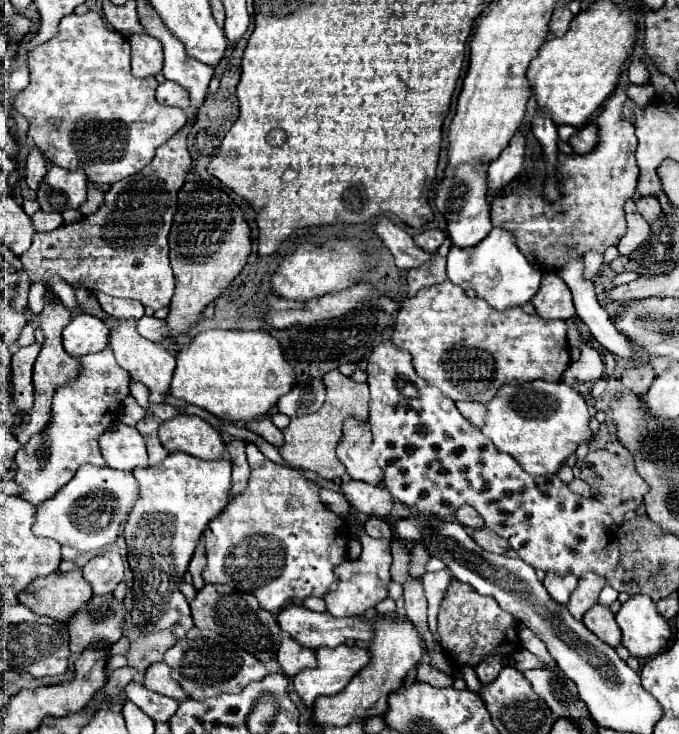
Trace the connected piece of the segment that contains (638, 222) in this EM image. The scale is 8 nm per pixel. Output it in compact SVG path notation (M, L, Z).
M628 199L626 201L626 223L628 223L628 229L624 233L624 237L620 239L618 243L618 251L622 255L630 255L636 247L640 247L646 239L648 239L648 233L650 233L650 227L646 223L646 219L636 211L634 207L634 199Z

